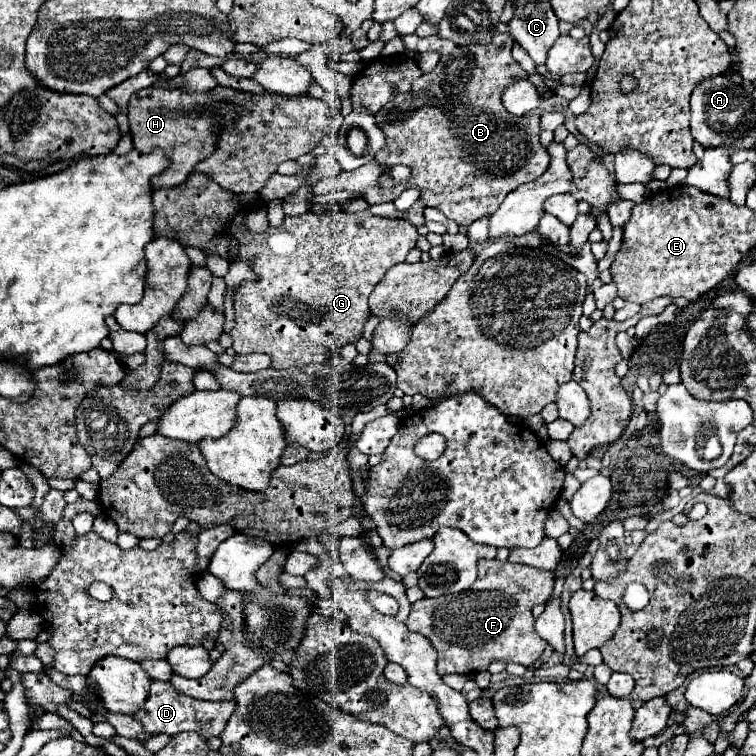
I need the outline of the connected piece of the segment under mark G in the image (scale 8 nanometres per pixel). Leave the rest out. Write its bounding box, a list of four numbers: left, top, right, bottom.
[153,172,419,368]

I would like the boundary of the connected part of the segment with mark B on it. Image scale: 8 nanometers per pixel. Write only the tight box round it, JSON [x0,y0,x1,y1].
[363,34,549,226]

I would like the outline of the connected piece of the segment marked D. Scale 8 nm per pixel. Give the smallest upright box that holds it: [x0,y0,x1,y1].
[133,682,235,740]

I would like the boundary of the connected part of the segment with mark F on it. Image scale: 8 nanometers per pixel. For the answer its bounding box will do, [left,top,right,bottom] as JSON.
[407,560,555,674]

